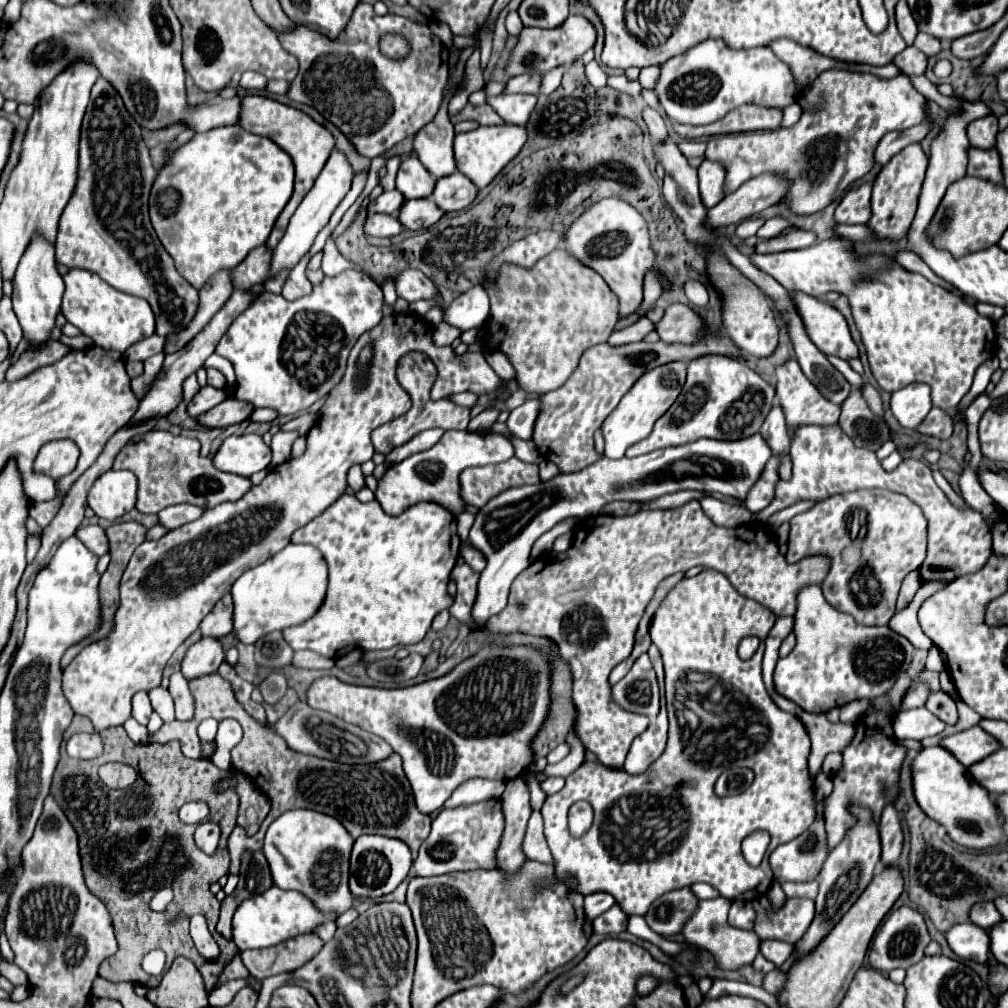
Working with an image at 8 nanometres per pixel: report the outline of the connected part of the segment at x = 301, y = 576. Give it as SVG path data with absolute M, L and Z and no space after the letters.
M289 542L263 564L247 570L233 584L233 630L243 644L255 644L263 634L285 630L309 620L323 604L327 592L327 562L311 544Z

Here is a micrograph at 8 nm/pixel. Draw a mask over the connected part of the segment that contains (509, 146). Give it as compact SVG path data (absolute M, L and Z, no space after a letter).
M501 124L501 126L479 126L471 132L461 132L455 136L455 164L461 174L465 174L477 188L485 188L501 168L517 156L527 140L527 132L523 126Z

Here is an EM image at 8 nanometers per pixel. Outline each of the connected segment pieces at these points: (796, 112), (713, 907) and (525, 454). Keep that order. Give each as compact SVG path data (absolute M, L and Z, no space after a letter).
M795 102L795 104L791 104L791 106L787 106L785 110L783 110L783 120L781 120L781 124L795 124L799 118L801 118L801 106Z
M727 898L701 900L699 910L695 912L695 918L691 918L691 922L687 922L687 926L683 928L683 936L691 944L705 948L713 956L719 970L739 970L743 966L749 966L759 950L759 938L753 930L739 930L729 926L727 922L729 908L731 908L731 900Z
M511 438L513 446L515 446L515 456L521 460L521 462L527 462L527 464L537 464L539 462L539 452L535 450L535 444L529 440L519 440L519 438Z

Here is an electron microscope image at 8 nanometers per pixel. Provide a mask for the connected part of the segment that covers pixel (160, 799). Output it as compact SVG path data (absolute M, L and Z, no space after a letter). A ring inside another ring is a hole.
M75 716L71 726L63 734L63 752L53 774L51 796L61 806L79 836L79 854L85 884L91 894L105 902L119 942L119 950L101 962L99 976L111 982L133 982L155 988L159 976L145 974L141 968L141 960L147 952L159 948L167 954L165 970L177 956L189 958L201 972L205 986L213 988L223 968L239 954L239 948L215 930L215 924L219 920L219 900L209 890L211 882L217 882L229 872L227 836L235 828L239 796L235 788L217 792L215 784L219 780L231 778L233 774L229 770L219 770L211 760L193 760L183 756L181 744L177 740L169 744L135 744L131 742L123 726L105 728L99 732L103 742L103 754L99 758L73 760L65 752L65 742L79 732L95 732L89 718ZM107 762L123 762L133 766L139 772L137 782L125 790L107 788L97 776L99 766ZM189 800L207 802L210 812L207 819L221 826L221 840L213 856L205 854L193 844L191 834L195 826L183 824L177 816L179 808ZM143 828L149 830L149 838L145 840L141 838ZM161 886L171 886L175 892L175 898L171 900L171 912L203 914L207 918L209 932L221 948L221 956L215 962L207 962L199 952L195 952L195 944L189 936L189 924L169 926L165 922L165 914L153 912L149 908L151 896Z

